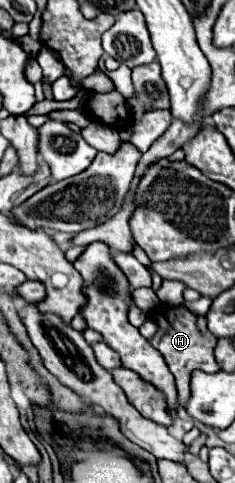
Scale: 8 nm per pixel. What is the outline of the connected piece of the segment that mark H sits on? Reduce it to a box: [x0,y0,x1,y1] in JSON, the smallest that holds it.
[149,304,219,408]

